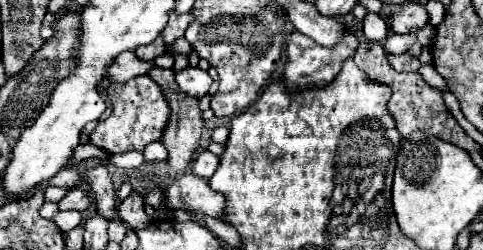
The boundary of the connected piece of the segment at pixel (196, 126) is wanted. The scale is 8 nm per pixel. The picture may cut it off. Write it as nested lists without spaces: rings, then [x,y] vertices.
[[[153,67],[149,73],[149,77],[153,77],[153,81],[157,81],[161,85],[161,91],[165,93],[165,99],[169,101],[169,125],[165,127],[165,137],[161,137],[161,143],[165,145],[165,149],[169,151],[169,157],[167,157],[167,163],[171,165],[171,169],[175,173],[181,173],[187,169],[189,161],[193,159],[193,153],[195,149],[199,147],[199,139],[201,139],[201,127],[203,127],[203,121],[201,121],[201,111],[197,107],[197,101],[193,101],[191,97],[183,95],[177,85],[175,85],[175,75],[171,69],[161,69],[161,67]]]

